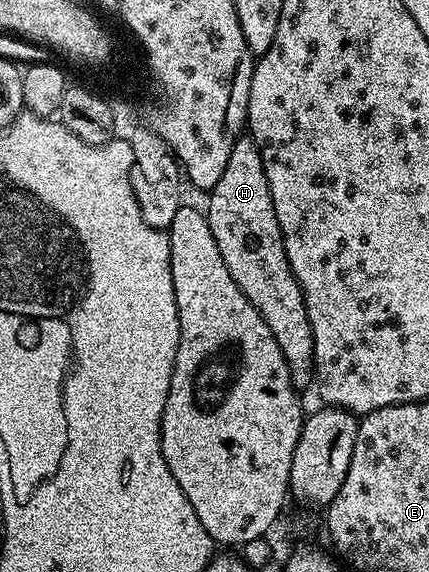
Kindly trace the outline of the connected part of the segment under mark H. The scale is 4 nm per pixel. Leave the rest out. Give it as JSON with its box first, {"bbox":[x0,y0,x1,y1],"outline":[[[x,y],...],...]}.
{"bbox":[205,137,314,387],"outline":[[[239,137],[232,147],[228,167],[224,167],[224,175],[220,175],[220,183],[209,190],[208,197],[210,209],[205,210],[206,221],[216,247],[220,247],[228,275],[236,279],[236,287],[240,287],[248,303],[260,311],[264,323],[268,323],[268,331],[272,331],[276,343],[280,343],[292,383],[296,387],[309,386],[314,380],[312,323],[308,323],[302,288],[284,251],[280,223],[264,175],[264,163],[253,137]]]}

